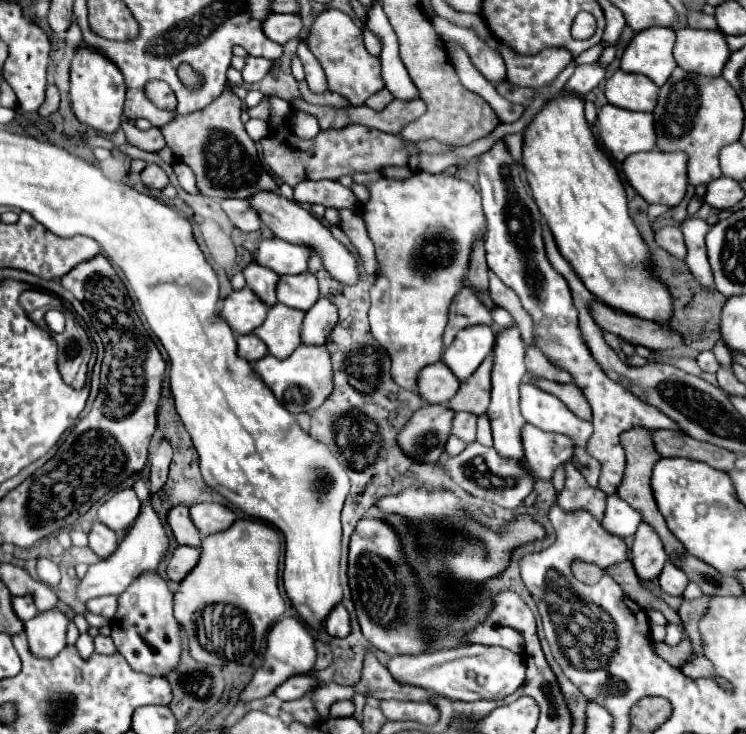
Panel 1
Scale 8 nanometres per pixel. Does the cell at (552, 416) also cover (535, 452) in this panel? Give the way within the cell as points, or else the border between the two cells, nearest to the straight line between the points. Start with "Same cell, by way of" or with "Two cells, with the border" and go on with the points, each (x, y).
Two cells, with the border (527, 423), (540, 428), (540, 430), (544, 430), (544, 432), (564, 435), (573, 440), (573, 459)

